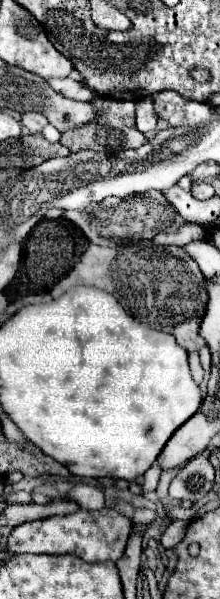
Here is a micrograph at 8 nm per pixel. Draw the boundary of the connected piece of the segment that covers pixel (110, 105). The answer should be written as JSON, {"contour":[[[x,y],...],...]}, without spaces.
{"contour":[[[96,96],[92,102],[96,106],[96,118],[84,126],[76,126],[72,130],[64,130],[60,136],[60,144],[70,148],[72,152],[80,150],[94,150],[94,152],[108,152],[118,154],[128,148],[138,148],[148,142],[148,138],[136,128],[136,102],[132,100],[112,100]]]}

